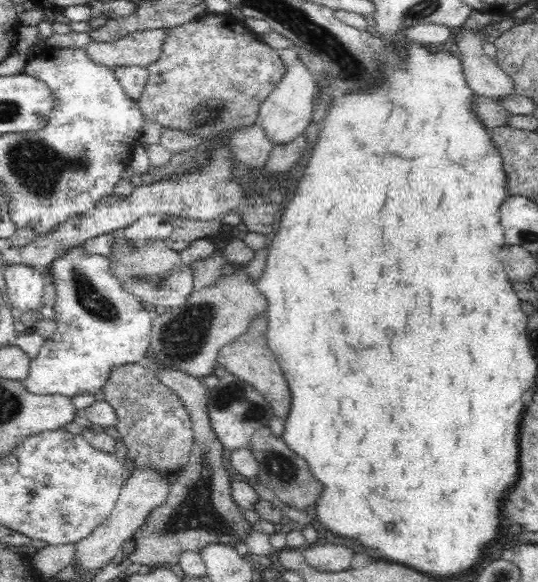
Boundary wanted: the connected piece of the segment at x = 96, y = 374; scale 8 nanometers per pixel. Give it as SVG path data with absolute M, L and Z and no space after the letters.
M84 243L81 245L75 245L75 247L71 247L71 249L65 249L63 255L59 255L59 257L55 257L49 265L46 266L48 269L47 275L52 277L52 283L55 288L55 301L54 301L54 320L57 323L56 334L48 337L45 340L42 348L36 359L30 362L29 365L29 373L27 373L27 377L23 379L23 385L25 385L25 390L27 392L31 392L33 394L45 394L45 395L55 395L59 394L68 398L78 396L81 393L92 393L96 394L98 391L101 391L101 387L107 381L107 377L109 376L109 371L113 367L117 367L117 365L129 364L129 363L138 363L141 359L144 358L145 351L147 351L150 346L150 337L152 334L152 320L154 315L143 308L141 304L141 300L135 297L132 293L125 291L122 288L119 280L117 280L117 276L113 273L113 268L110 267L110 260L107 257L103 257L98 253L89 253L85 251Z

